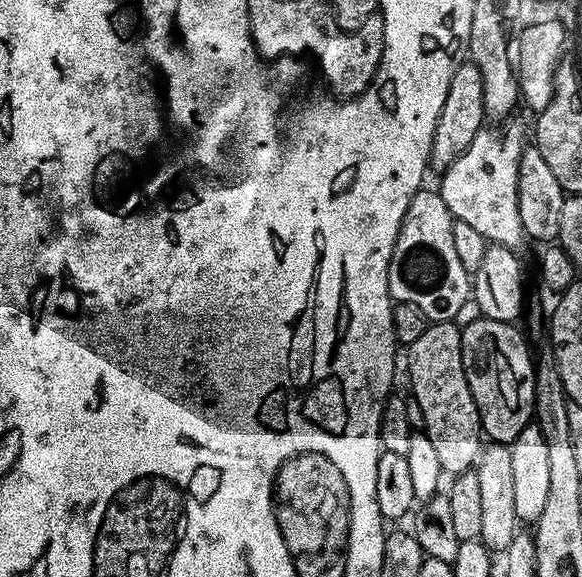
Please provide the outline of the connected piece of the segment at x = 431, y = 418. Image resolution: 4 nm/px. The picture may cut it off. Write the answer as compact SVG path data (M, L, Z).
M436 321L427 324L424 335L420 335L420 339L416 339L416 343L412 343L408 346L408 353L410 353L410 389L414 392L413 404L416 406L418 404L418 409L422 412L422 421L426 426L424 426L424 432L428 439L432 441L432 446L437 452L437 458L440 459L440 467L442 468L443 474L446 475L457 475L460 473L467 472L477 462L478 454L484 445L484 434L482 432L482 420L478 414L478 408L476 403L472 399L472 391L468 387L468 379L464 375L464 363L462 362L462 331L454 323L454 321Z

